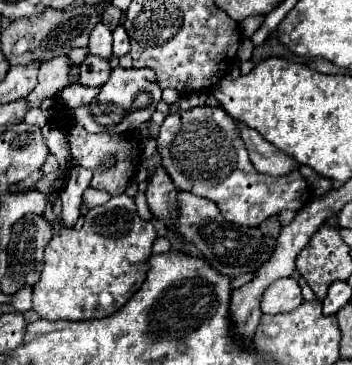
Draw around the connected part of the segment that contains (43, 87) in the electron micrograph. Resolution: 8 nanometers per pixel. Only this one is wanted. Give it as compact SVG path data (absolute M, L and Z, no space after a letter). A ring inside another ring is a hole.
M66 57L44 61L40 65L38 85L26 97L28 107L40 107L44 99L54 97L62 87L66 87L68 85L66 83L68 81L68 71L70 71L70 61L66 61Z

